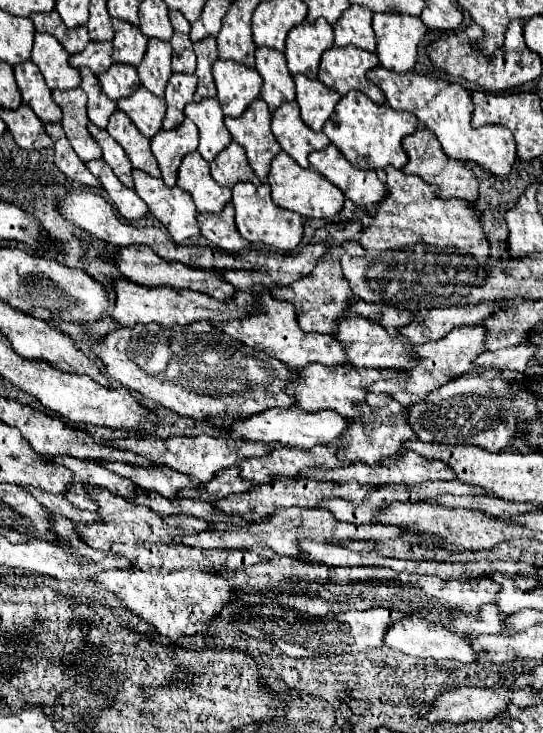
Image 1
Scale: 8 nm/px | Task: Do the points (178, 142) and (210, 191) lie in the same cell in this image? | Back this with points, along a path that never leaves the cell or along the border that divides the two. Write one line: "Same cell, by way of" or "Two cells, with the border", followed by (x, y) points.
Two cells, with the border (176, 186), (178, 171), (180, 165), (182, 164), (182, 159), (184, 159), (184, 157), (188, 155), (188, 153), (197, 151)

